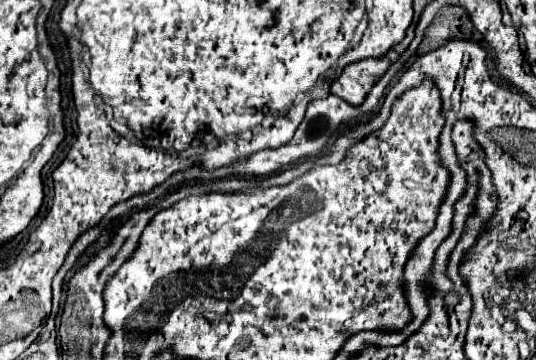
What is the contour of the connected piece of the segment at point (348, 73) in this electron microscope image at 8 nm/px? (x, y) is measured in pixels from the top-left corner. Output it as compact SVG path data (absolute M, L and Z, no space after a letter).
M363 61L347 65L343 73L331 83L329 91L351 105L361 105L369 93L369 83L363 83Z

